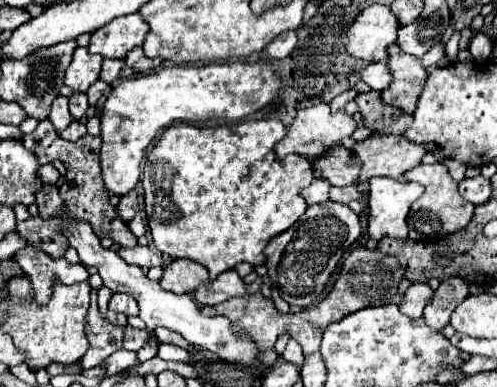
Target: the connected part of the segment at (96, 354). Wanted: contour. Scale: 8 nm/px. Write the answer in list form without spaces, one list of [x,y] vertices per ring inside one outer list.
[[[90,290],[90,310],[88,310],[88,326],[86,326],[86,336],[90,342],[88,352],[80,358],[78,366],[80,370],[90,370],[94,366],[100,366],[110,354],[122,348],[124,342],[124,326],[110,324],[100,312],[96,304],[96,290]]]

